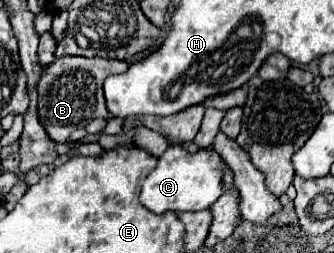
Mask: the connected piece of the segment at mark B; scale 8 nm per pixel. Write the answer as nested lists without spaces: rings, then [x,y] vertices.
[[[61,56],[45,68],[39,84],[39,120],[53,142],[67,142],[69,134],[77,128],[85,128],[93,118],[109,118],[103,98],[103,80],[109,74],[121,74],[129,68],[125,60],[107,58],[83,58],[83,56]]]

